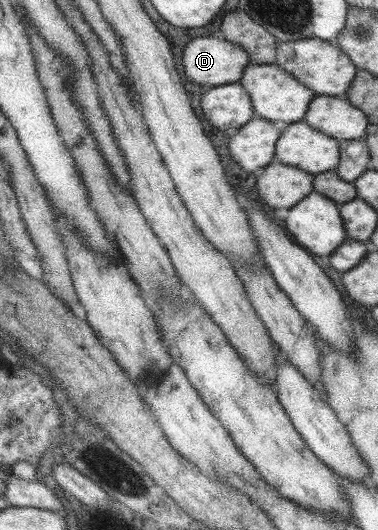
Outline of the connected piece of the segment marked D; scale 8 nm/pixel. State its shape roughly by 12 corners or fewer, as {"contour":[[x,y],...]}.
{"contour":[[195,37],[182,51],[189,81],[235,83],[249,63],[240,45]]}

